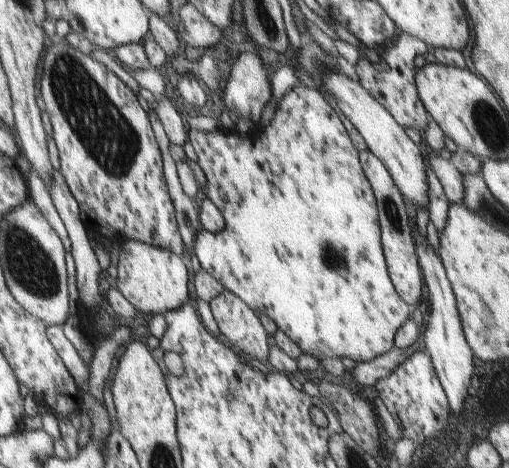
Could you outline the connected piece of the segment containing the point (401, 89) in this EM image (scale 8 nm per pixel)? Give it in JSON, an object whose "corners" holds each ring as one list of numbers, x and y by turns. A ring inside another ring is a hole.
{"corners":[[401,32,398,33,396,43,390,45,388,51,385,51,388,69,384,69,384,71,380,73,378,67,370,65,370,69,366,67,366,73,364,73,364,57,358,58,358,61,353,67,358,83,360,83,379,104,382,104,382,107,385,107,386,111,390,112,390,115,393,116,402,127,412,127,412,129,416,129,420,134,424,133,426,126,429,125,430,117,419,97,416,97,414,81,412,81,412,71,414,71,412,61,414,61,416,55,423,55,427,50,428,45,422,40]]}

